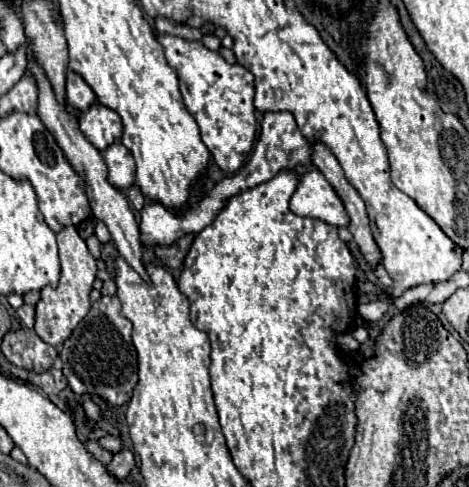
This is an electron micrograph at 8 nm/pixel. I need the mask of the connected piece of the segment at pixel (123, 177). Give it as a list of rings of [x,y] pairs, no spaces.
[[[114,142],[102,152],[102,158],[108,166],[108,182],[118,190],[128,190],[134,184],[136,172],[134,158],[128,148],[124,148],[124,144],[120,142]]]

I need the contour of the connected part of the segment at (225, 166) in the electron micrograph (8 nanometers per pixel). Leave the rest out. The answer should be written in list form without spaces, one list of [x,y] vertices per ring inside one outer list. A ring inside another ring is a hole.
[[[160,34],[158,40],[166,50],[168,64],[178,72],[184,106],[198,122],[202,142],[222,170],[236,172],[246,162],[256,136],[256,116],[252,104],[254,76],[240,64],[228,64],[218,52],[208,50],[202,42],[170,34]]]

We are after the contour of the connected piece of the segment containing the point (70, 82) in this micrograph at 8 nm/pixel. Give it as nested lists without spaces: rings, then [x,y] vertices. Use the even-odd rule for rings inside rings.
[[[68,70],[68,80],[66,80],[66,100],[70,106],[86,112],[92,102],[96,100],[96,94],[92,92],[92,88],[84,82],[84,78],[80,74],[76,74],[74,70]]]

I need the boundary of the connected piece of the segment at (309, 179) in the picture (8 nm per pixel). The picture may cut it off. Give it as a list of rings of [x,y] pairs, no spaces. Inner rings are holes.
[[[318,168],[300,176],[298,188],[290,198],[290,210],[298,216],[318,218],[336,228],[348,226],[350,222],[342,200]]]

